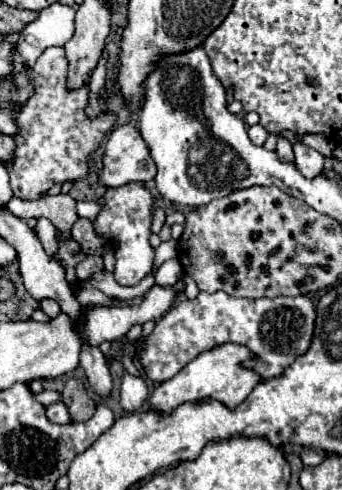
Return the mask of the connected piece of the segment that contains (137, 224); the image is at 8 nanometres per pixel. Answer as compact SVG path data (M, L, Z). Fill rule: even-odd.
M126 184L120 188L110 188L106 196L100 198L104 204L102 212L94 220L96 232L108 238L108 242L114 244L116 252L116 264L118 264L118 284L122 286L136 286L146 274L152 272L152 260L154 260L154 248L148 242L150 226L152 226L152 208L154 198L144 184Z

